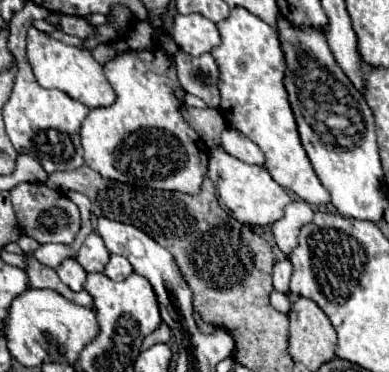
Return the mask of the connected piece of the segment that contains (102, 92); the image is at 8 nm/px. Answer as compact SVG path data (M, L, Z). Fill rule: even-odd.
M30 27L28 35L26 35L26 53L30 59L32 71L42 87L66 91L72 99L86 103L90 109L108 107L114 103L114 99L116 99L114 89L110 87L110 83L102 75L102 65L90 55L90 51L66 45L66 43L46 35L44 31Z

